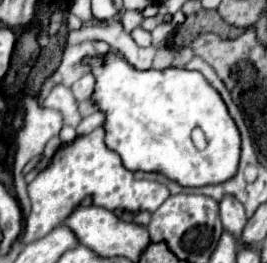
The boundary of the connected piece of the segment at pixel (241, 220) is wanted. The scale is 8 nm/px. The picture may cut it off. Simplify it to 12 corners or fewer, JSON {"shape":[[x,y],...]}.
{"shape":[[237,198],[219,202],[223,228],[239,238],[247,216]]}

